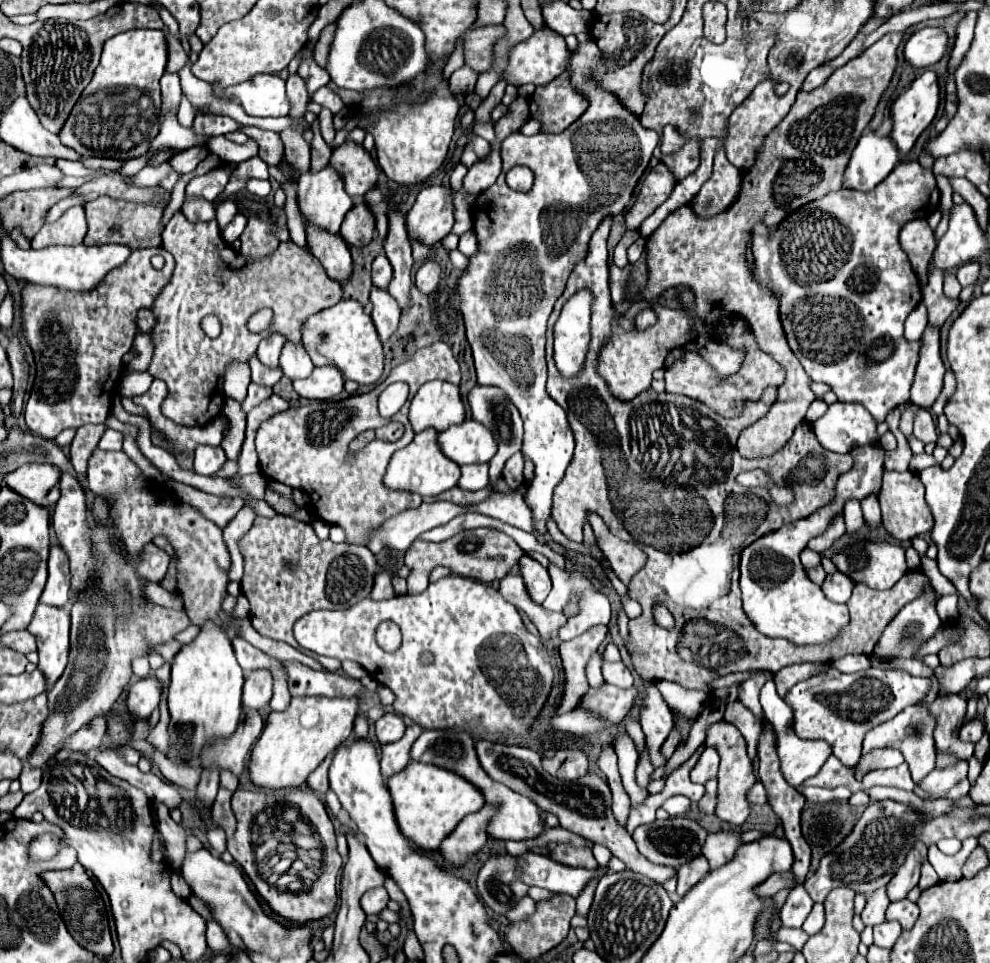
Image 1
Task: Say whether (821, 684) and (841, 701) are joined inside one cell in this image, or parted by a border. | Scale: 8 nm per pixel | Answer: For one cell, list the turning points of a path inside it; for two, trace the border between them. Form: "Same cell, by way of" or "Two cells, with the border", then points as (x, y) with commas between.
Same cell, by way of (832, 700)

